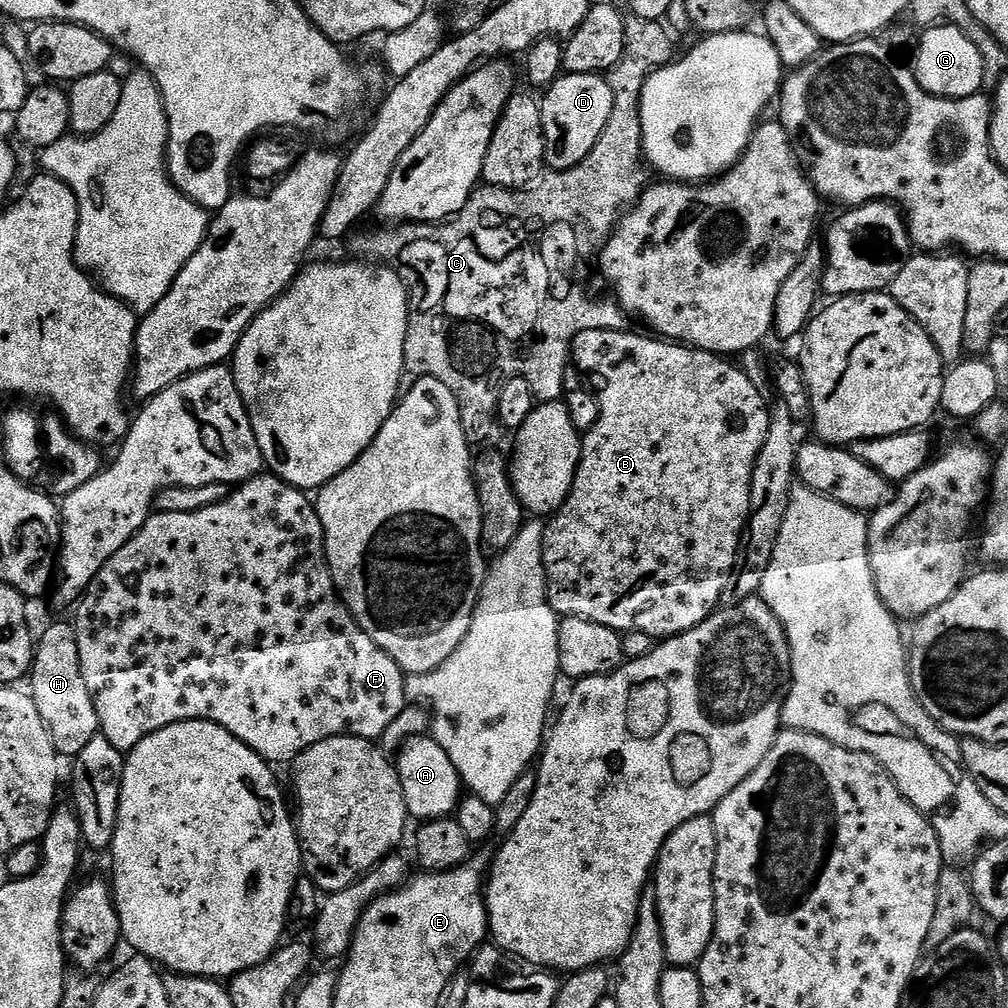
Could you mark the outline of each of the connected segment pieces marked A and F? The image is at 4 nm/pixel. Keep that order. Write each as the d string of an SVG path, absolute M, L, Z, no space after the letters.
M431 735L410 738L395 753L396 773L402 782L402 794L406 798L409 817L416 822L438 820L451 817L462 795L462 785L458 770L450 762L446 750Z
M261 474L253 480L233 487L228 497L206 510L194 510L194 514L166 514L156 512L149 515L138 534L118 550L98 570L94 582L84 593L75 609L74 627L78 638L78 662L82 666L82 682L90 690L94 710L100 723L99 735L104 736L122 753L129 753L142 738L154 734L171 724L187 720L209 720L222 730L234 734L250 750L257 752L263 760L273 766L291 765L310 746L335 736L357 736L373 742L383 737L386 726L402 714L408 695L404 689L406 673L377 646L358 626L356 619L336 591L336 583L326 559L324 531L316 513L315 503L303 488L290 486L282 478Z

